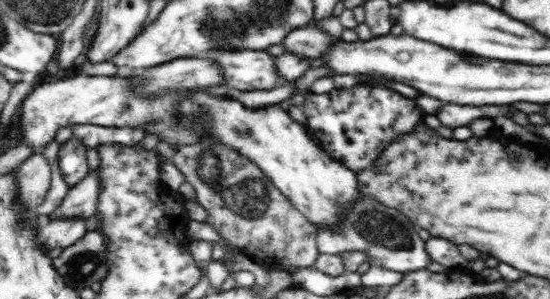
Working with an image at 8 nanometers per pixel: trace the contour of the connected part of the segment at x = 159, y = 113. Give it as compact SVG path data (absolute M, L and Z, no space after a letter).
M79 74L67 79L46 78L35 83L35 88L25 97L20 110L22 135L20 143L31 146L34 149L33 153L41 153L41 150L54 139L60 127L78 123L91 123L91 125L103 127L145 127L147 133L160 137L161 147L170 151L183 145L199 144L206 139L207 135L210 135L213 143L223 144L224 147L235 151L241 159L255 164L316 228L319 226L331 226L331 230L338 228L340 215L350 210L359 195L355 172L328 154L318 141L313 139L314 134L309 129L305 129L301 123L293 121L293 117L287 111L283 111L279 104L249 109L241 101L235 101L229 97L213 97L197 89L189 91L189 88L167 91L155 99L144 99L133 92L133 83L129 78L118 75L82 76Z

